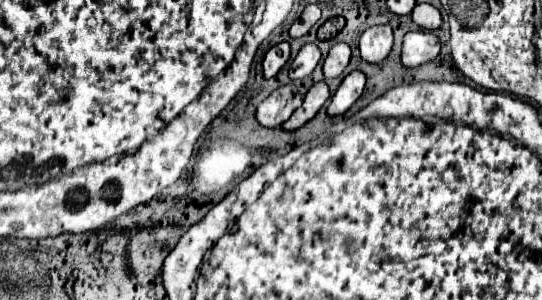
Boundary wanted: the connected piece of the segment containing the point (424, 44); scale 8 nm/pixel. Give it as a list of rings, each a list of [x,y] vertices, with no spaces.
[[[416,30],[404,36],[404,48],[402,48],[404,66],[416,68],[420,64],[434,60],[438,54],[440,54],[440,40],[432,32]]]

